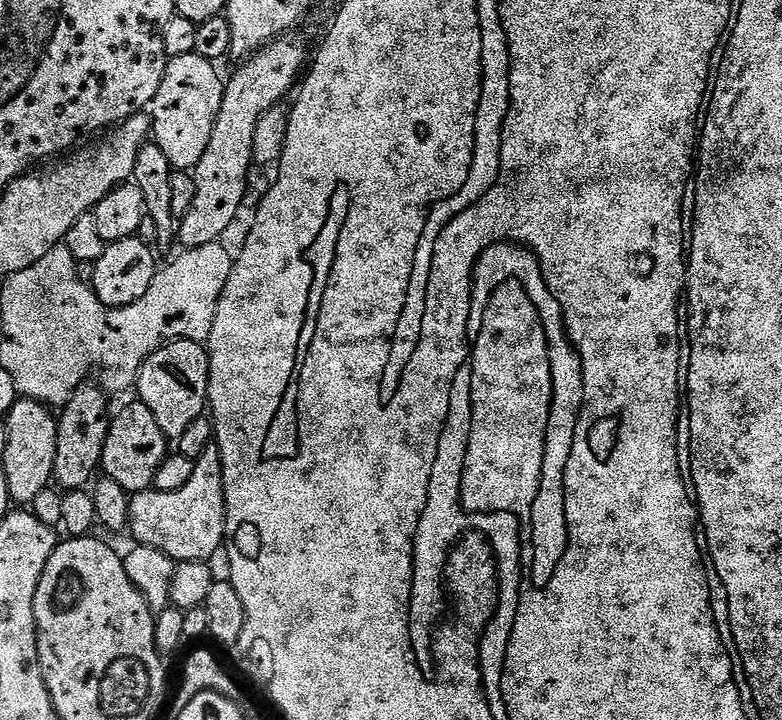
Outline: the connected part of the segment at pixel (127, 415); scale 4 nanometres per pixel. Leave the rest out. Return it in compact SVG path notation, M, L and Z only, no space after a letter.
M139 402L128 404L120 413L111 417L106 434L106 446L102 461L103 475L109 476L118 486L122 486L129 494L146 492L152 488L154 474L158 474L158 466L170 454L170 441L158 430L158 422L154 422L154 414L146 410Z

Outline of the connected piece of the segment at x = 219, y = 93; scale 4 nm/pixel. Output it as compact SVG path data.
M197 52L171 57L162 86L158 86L158 94L154 94L150 105L152 136L173 169L195 169L202 154L206 154L206 146L210 146L210 134L214 134L214 122L222 106L225 86L216 68L213 61L202 58Z

